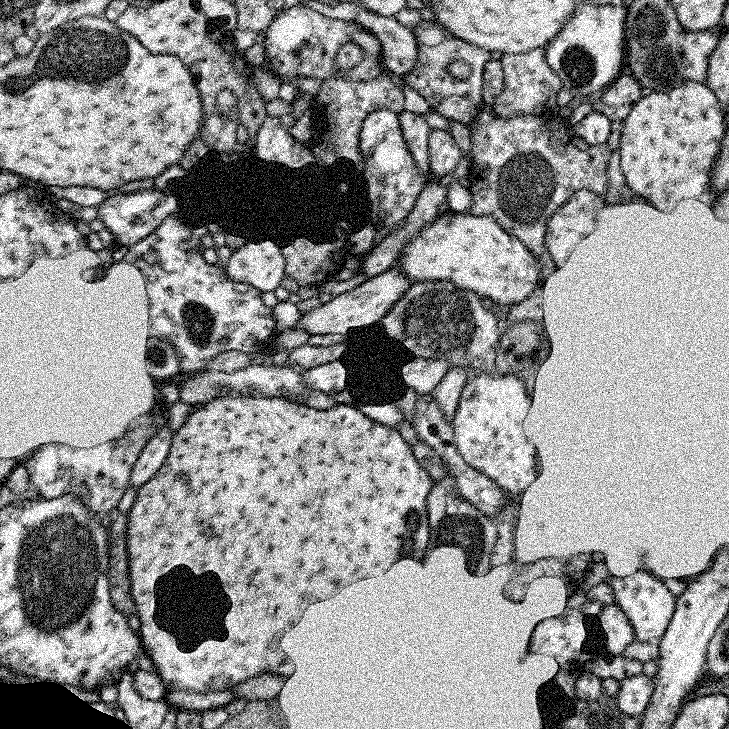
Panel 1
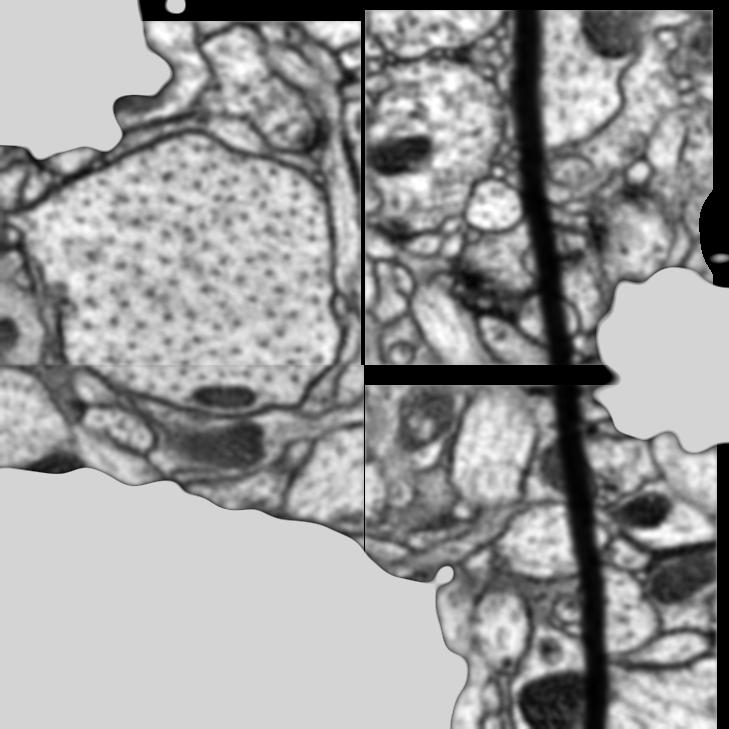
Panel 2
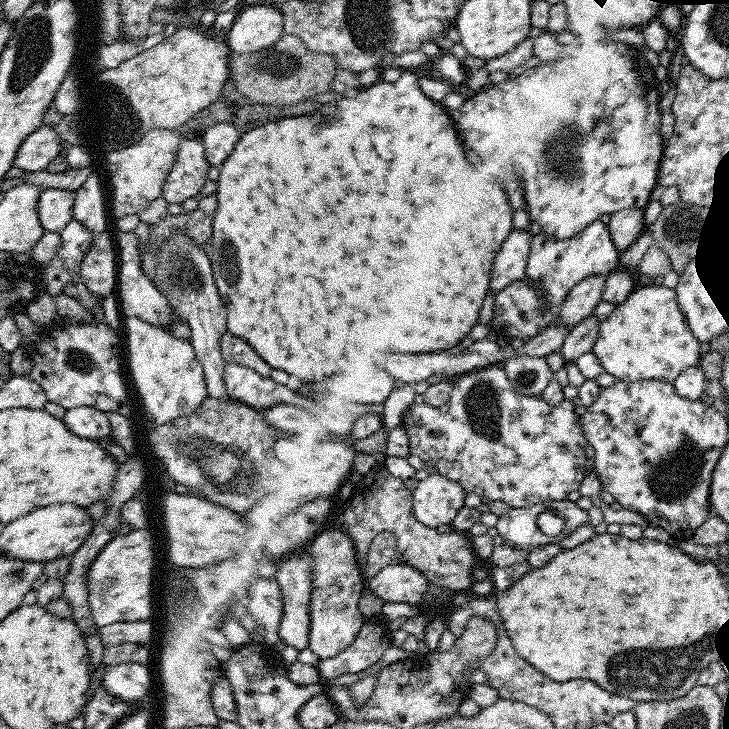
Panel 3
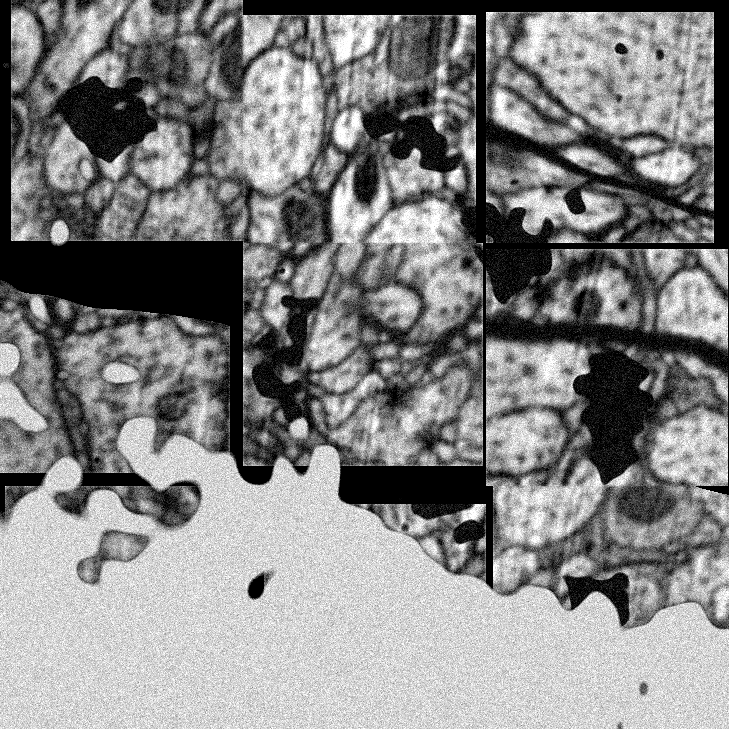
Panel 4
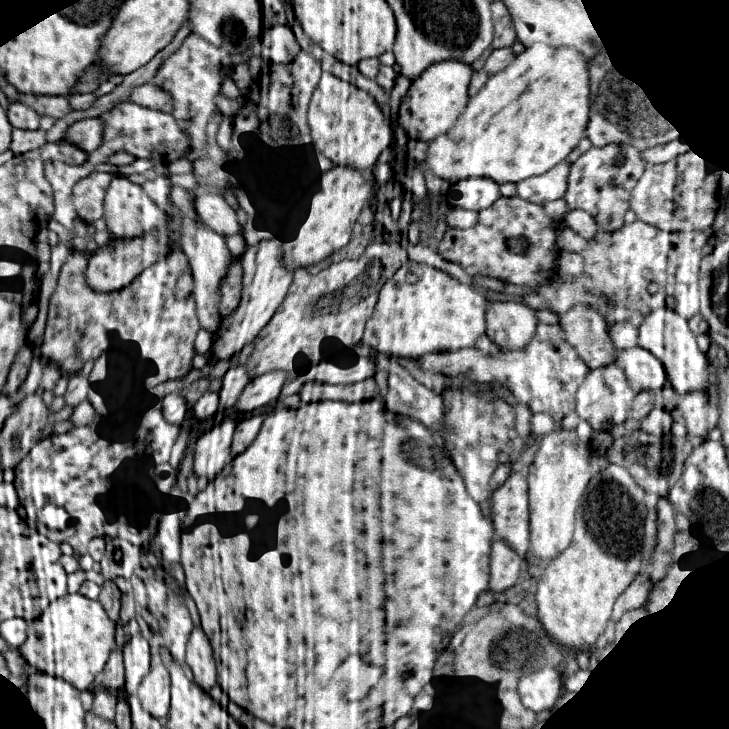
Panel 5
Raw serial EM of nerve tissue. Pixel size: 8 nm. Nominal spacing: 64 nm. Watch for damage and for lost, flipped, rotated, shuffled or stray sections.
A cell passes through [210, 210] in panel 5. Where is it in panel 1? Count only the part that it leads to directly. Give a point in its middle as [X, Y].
[444, 155]

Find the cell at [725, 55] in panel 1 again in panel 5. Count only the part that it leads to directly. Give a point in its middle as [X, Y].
[437, 15]

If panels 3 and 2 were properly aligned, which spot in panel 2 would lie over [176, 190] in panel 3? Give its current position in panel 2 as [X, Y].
[139, 438]

